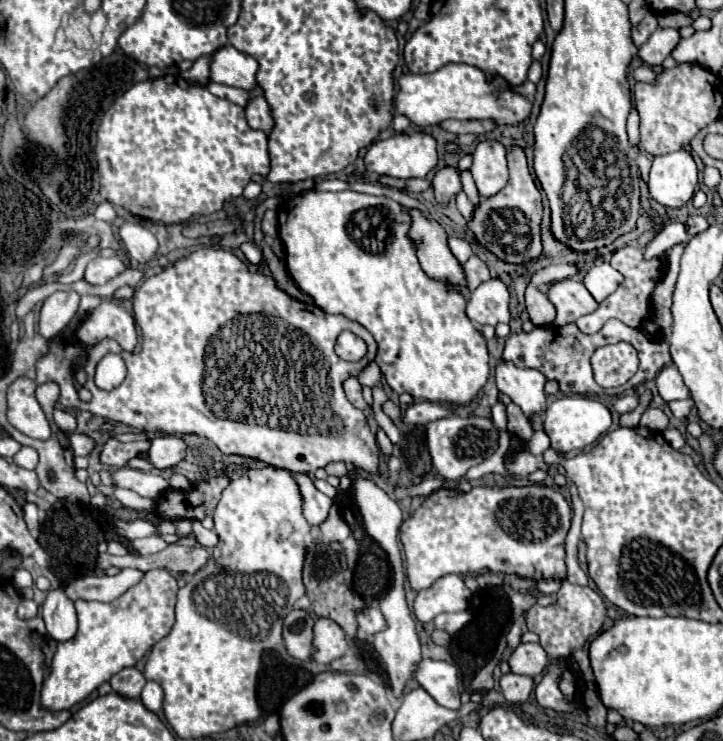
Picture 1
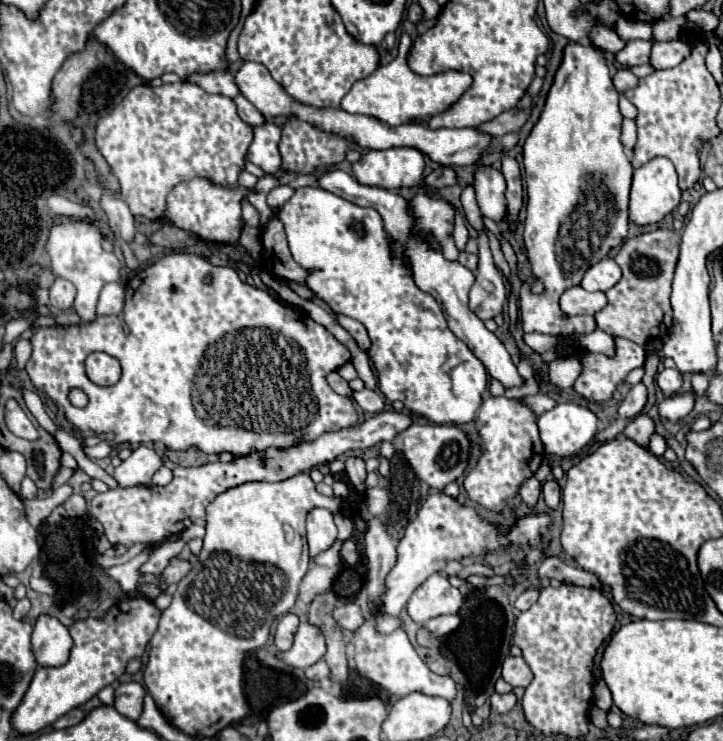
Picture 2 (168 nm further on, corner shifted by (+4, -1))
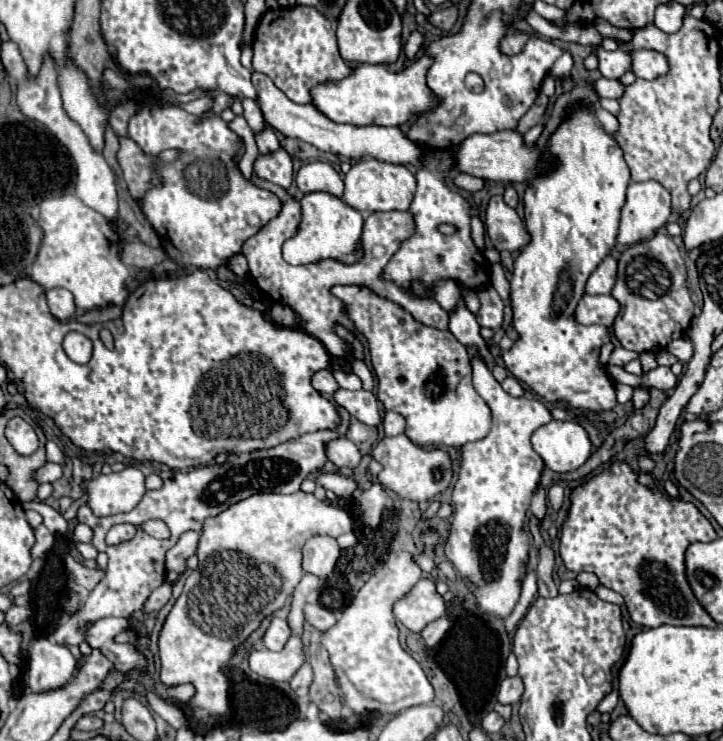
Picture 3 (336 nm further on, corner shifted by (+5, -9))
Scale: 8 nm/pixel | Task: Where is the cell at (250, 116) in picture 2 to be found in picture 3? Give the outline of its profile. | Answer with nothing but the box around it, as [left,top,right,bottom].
[255,126,279,154]

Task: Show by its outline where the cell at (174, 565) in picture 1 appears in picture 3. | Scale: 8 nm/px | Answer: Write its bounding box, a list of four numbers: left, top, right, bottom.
[143,582,173,612]

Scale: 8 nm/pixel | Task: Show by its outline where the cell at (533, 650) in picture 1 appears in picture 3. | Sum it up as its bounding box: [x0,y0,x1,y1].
[499,676,525,704]

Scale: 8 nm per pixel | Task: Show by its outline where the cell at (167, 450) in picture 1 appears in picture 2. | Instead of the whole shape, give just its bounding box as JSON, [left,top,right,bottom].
[114,446,162,488]

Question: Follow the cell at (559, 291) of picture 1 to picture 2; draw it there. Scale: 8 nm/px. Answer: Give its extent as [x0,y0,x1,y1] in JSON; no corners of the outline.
[560,286,608,316]

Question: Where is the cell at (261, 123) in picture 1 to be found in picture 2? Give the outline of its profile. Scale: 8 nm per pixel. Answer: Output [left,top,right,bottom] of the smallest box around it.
[248,122,282,174]

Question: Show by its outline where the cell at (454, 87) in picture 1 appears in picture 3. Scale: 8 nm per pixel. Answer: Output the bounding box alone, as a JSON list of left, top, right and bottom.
[311,56,439,126]

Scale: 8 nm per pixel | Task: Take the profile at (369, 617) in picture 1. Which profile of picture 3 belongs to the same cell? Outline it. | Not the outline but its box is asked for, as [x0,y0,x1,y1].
[303,604,337,630]

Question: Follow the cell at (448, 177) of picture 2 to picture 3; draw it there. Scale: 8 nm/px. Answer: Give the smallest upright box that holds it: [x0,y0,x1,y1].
[453,174,483,192]

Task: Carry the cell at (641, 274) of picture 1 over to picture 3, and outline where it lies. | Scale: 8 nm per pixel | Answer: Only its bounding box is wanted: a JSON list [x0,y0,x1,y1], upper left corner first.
[611,232,693,352]

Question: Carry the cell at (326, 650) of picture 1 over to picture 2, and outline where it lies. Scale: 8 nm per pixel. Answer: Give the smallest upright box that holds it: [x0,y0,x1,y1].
[276,622,326,670]

